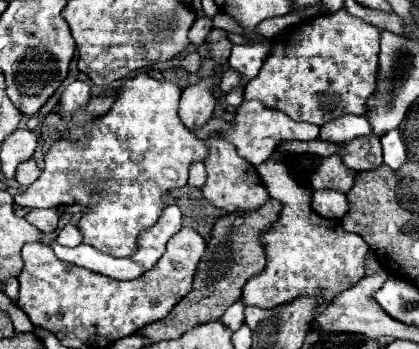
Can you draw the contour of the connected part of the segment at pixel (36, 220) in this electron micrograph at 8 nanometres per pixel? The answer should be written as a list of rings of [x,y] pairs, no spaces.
[[[50,208],[50,210],[30,210],[26,214],[26,220],[30,224],[34,224],[40,232],[54,232],[58,228],[60,216],[54,208]]]

